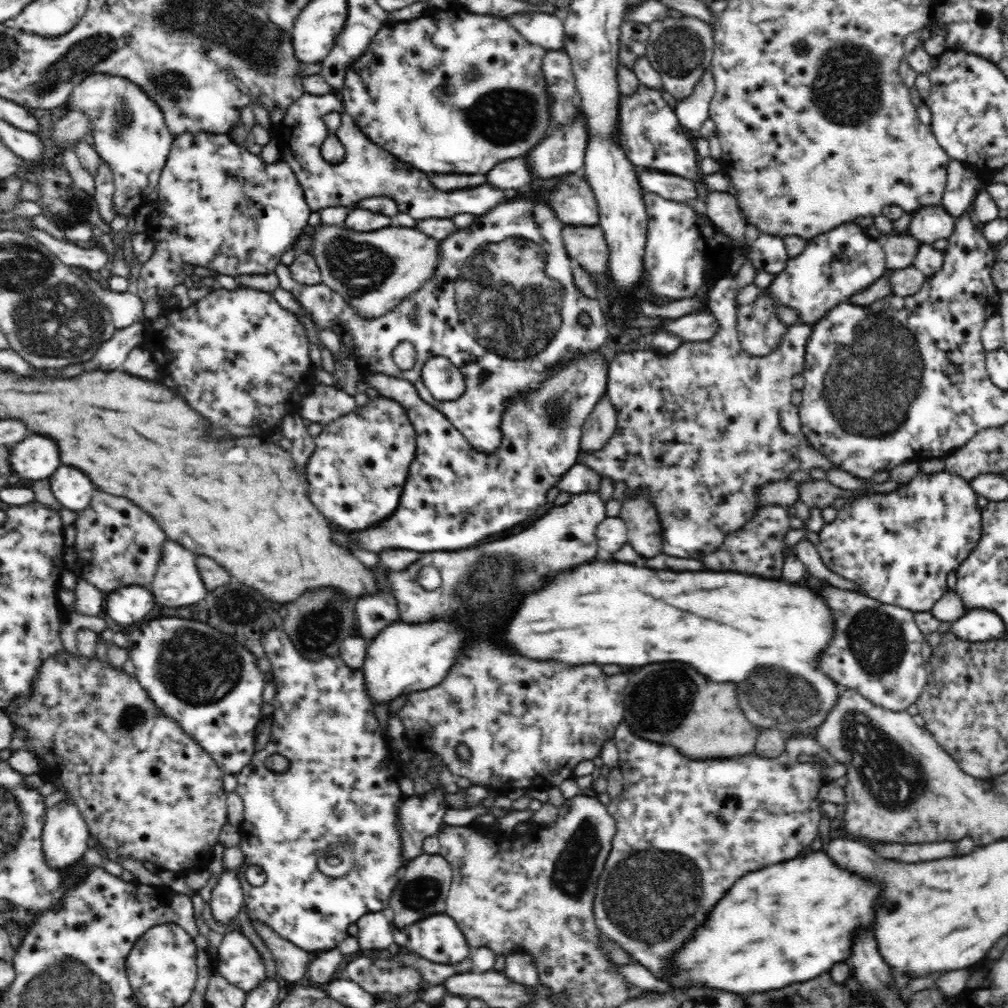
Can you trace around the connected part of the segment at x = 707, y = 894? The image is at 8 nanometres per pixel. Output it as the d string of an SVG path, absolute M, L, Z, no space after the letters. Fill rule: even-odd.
M622 721L616 728L615 740L619 753L618 767L622 774L624 788L618 797L606 804L608 812L611 813L612 818L616 821L616 834L612 839L610 856L606 860L606 868L604 868L604 872L602 872L600 880L598 880L598 888L596 888L593 908L595 923L602 934L617 942L634 962L638 962L648 968L657 979L662 979L662 976L666 974L664 978L668 980L671 970L666 968L666 964L670 962L670 954L676 948L680 948L686 940L690 940L694 928L698 928L708 918L708 912L728 892L726 888L732 888L738 878L742 878L742 876L746 876L746 874L754 872L754 870L762 870L768 864L778 864L778 862L796 858L794 854L800 854L816 838L818 824L822 816L820 806L824 803L819 800L818 793L822 786L832 782L832 780L823 778L823 774L821 774L823 770L821 768L834 766L836 761L832 759L832 755L826 751L826 748L818 745L814 734L787 736L784 753L774 759L748 754L748 756L742 756L742 758L704 760L704 762L688 760L682 754L678 754L672 746L662 746L662 744L654 744L654 742L648 742L648 740L642 740L642 738L638 738L636 734L632 733L628 724ZM805 756L810 757L810 759L815 758L815 762L804 760ZM718 814L726 814L726 820L724 820L726 824L720 824L716 820Z

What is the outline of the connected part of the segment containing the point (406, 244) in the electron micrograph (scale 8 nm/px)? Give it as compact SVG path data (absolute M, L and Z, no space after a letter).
M321 225L315 229L315 239L314 239L314 251L312 253L313 258L316 260L317 266L321 271L322 283L328 289L332 289L334 292L338 293L341 298L343 298L352 309L358 311L360 317L364 319L375 320L376 318L385 316L388 312L395 309L402 300L406 299L410 293L416 292L416 290L422 288L425 283L428 282L428 278L432 278L432 274L436 272L436 267L438 267L438 260L440 260L440 240L435 238L430 238L426 236L423 232L416 230L415 228L400 228L386 226L384 228L379 228L378 230L372 230L370 232L364 231L353 231L344 227L344 225Z

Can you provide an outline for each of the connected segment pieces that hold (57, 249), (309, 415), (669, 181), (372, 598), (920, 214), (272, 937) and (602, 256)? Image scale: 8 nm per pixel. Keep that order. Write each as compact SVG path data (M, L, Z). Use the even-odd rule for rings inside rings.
M26 227L21 231L46 246L68 267L84 269L86 272L100 271L101 268L106 268L108 257L103 248L79 248L71 241L60 240L58 237L48 234L46 231L38 230L36 227Z
M315 384L301 402L300 415L312 422L330 423L340 416L354 412L356 401L346 391L334 386Z
M649 168L638 169L637 176L645 192L659 194L668 200L690 203L698 197L694 181L690 179Z
M375 574L377 589L362 595L355 602L355 614L358 616L359 631L364 639L370 641L382 628L399 620L399 606L392 592L388 577Z
M942 206L922 207L911 215L906 233L920 244L932 245L940 238L947 239L954 232L955 218Z
M253 920L251 922L260 938L270 949L275 961L277 976L284 986L288 986L290 982L302 980L311 963L310 952L284 940L266 924L253 922Z
M566 225L562 229L562 236L564 247L575 264L590 274L608 277L610 252L599 225Z

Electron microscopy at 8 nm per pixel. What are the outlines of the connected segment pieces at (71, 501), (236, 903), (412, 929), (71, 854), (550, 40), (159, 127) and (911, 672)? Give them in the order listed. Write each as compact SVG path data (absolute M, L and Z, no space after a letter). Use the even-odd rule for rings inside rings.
M60 466L48 480L61 506L76 512L88 508L94 494L94 484L84 472L72 466Z
M236 870L222 873L211 892L209 905L212 916L226 926L232 924L230 920L242 910L245 899L238 874Z
M446 912L428 916L403 929L408 935L408 946L414 953L432 962L456 964L470 958L471 947L467 943L464 933L459 929L456 921Z
M72 801L47 809L41 841L48 869L64 871L76 865L88 850L89 836L86 821Z
M530 11L506 17L507 21L526 39L544 50L564 49L564 18L559 13Z
M104 73L87 76L82 82L74 84L71 95L74 111L85 112L90 117L93 147L113 172L115 192L112 213L128 218L157 187L172 148L173 138L163 112L142 88L121 76Z
M822 583L814 589L828 604L832 614L832 640L828 652L820 656L818 667L841 688L857 690L866 700L892 712L902 712L915 704L927 680L920 653L924 633L915 621L915 611L884 604L863 591L850 592Z

